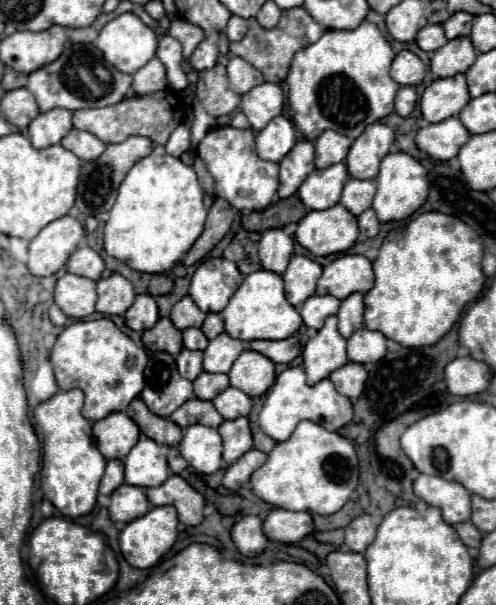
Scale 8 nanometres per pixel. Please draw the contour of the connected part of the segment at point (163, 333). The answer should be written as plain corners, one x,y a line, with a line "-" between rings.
160,318
154,328
142,334
142,342
152,352
178,354
182,350
182,332
170,322
170,318

